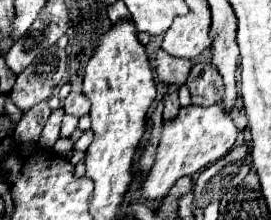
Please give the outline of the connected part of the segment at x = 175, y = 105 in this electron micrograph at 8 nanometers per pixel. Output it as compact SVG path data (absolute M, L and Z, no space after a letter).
M173 92L173 94L165 96L165 112L163 112L163 118L165 118L165 120L173 120L173 118L177 118L179 108L181 108L181 106L179 106L177 92Z

